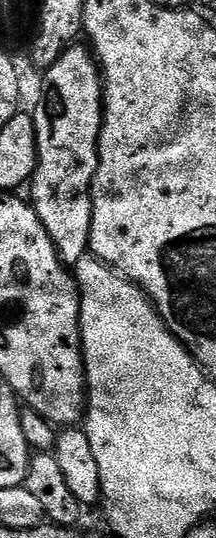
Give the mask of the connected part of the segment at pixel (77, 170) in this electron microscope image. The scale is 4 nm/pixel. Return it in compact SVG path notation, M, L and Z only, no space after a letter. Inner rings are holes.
M82 44L65 50L56 64L45 71L44 78L42 99L32 110L38 141L38 167L28 183L28 201L40 224L44 224L62 265L73 268L81 258L87 257L90 248L90 189L98 167L104 83L93 53Z

